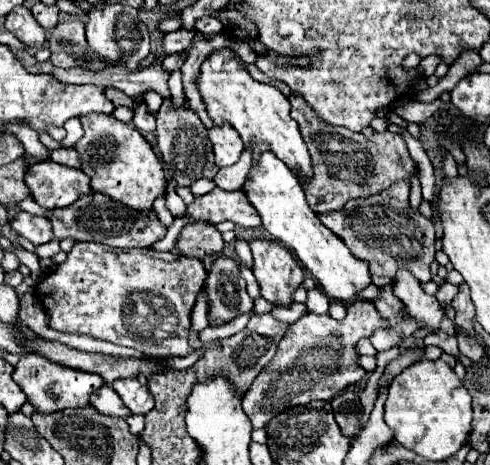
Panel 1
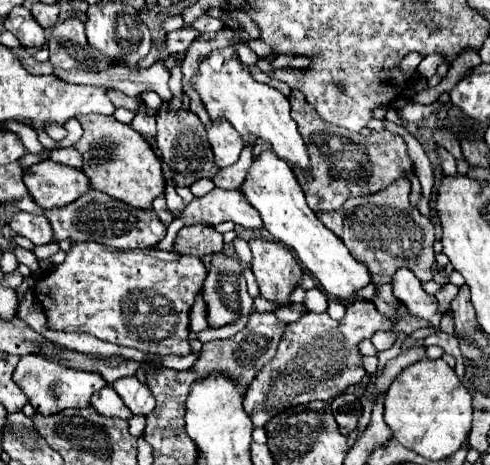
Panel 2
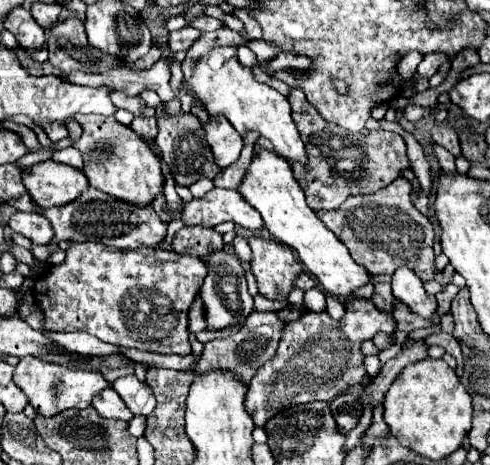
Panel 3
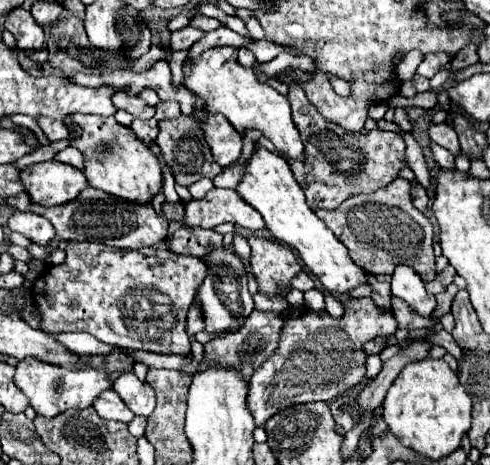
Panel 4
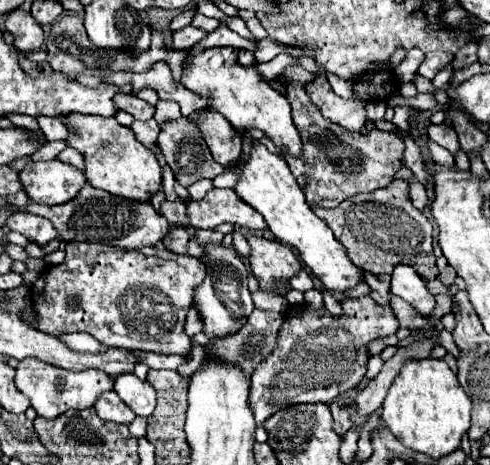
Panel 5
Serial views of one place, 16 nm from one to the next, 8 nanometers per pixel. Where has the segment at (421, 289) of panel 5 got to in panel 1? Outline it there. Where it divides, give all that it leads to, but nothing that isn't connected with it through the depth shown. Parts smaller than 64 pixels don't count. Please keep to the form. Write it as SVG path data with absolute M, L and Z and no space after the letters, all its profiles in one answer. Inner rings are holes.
M402 268L402 272L398 272L394 276L392 288L394 288L394 296L402 300L408 314L414 316L416 320L424 322L424 328L428 328L428 330L440 328L440 320L444 318L444 310L440 308L436 296L428 296L422 290L420 282L408 270Z

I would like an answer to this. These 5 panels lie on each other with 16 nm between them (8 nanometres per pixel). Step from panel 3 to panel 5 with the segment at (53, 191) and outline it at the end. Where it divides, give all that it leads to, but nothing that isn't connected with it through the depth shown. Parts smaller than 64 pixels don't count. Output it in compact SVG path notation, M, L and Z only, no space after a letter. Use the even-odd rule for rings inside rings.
M60 160L28 162L20 172L20 182L30 200L38 204L64 204L72 200L86 184L82 170Z

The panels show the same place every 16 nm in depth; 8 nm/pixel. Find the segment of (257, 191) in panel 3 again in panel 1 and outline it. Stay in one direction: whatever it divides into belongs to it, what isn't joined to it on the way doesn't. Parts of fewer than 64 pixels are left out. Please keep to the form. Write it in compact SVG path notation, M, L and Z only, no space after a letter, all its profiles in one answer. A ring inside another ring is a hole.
M262 152L260 160L250 168L244 186L240 188L248 202L258 210L264 228L286 248L290 248L304 268L320 282L328 298L336 298L342 302L350 302L370 284L368 264L354 258L344 242L336 238L312 212L306 202L304 190L296 178L296 174L276 158L274 152Z

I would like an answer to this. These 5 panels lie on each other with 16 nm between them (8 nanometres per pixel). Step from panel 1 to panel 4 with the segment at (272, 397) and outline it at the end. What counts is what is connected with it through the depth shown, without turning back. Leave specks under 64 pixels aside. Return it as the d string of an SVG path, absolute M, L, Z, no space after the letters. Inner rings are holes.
M348 298L344 304L344 316L332 318L326 310L310 310L300 308L300 314L296 318L284 320L278 348L274 354L256 368L250 380L250 392L248 392L248 408L254 414L254 420L258 426L264 426L264 422L274 416L276 412L304 402L332 402L336 396L344 394L346 390L354 388L362 382L366 376L366 352L364 344L374 340L376 336L392 336L398 330L398 322L390 308L380 308L374 304L372 298Z

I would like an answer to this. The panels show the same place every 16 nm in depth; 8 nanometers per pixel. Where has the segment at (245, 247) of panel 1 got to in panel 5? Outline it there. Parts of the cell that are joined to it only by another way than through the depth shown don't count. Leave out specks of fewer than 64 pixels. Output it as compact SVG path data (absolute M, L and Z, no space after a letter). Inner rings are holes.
M233 232L233 242L232 245L236 252L243 258L248 258L250 256L250 246L243 235L239 232Z

